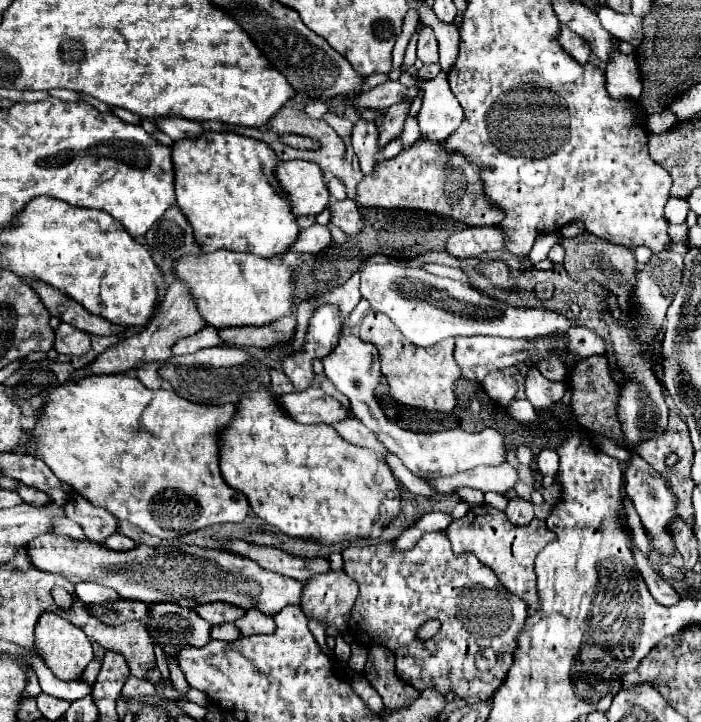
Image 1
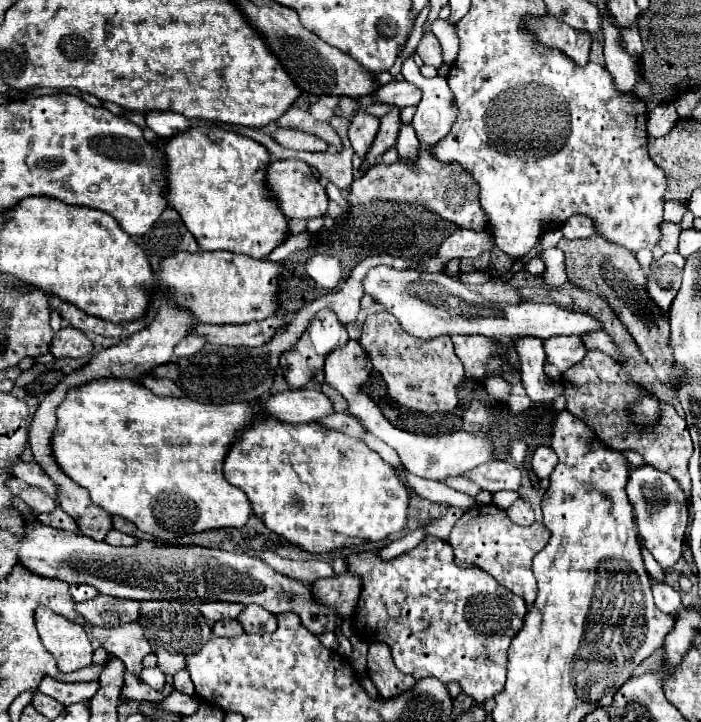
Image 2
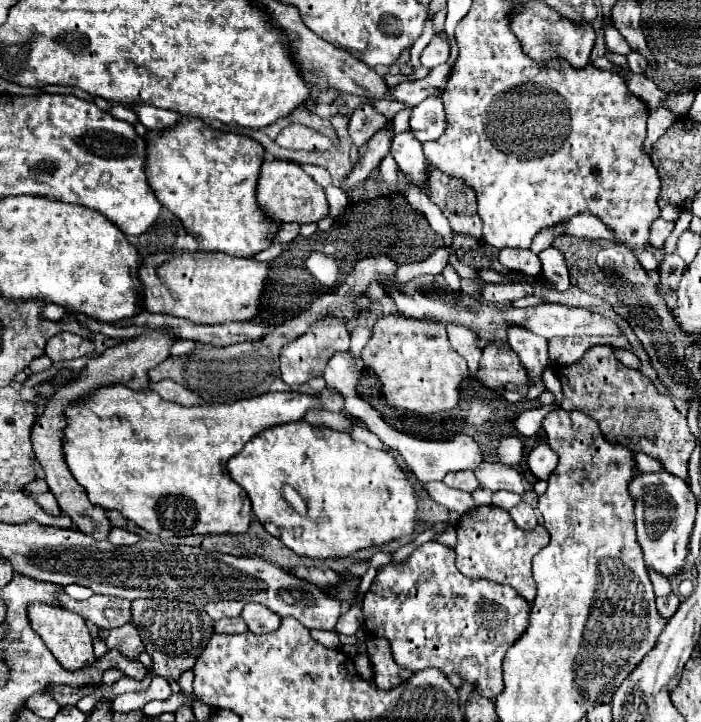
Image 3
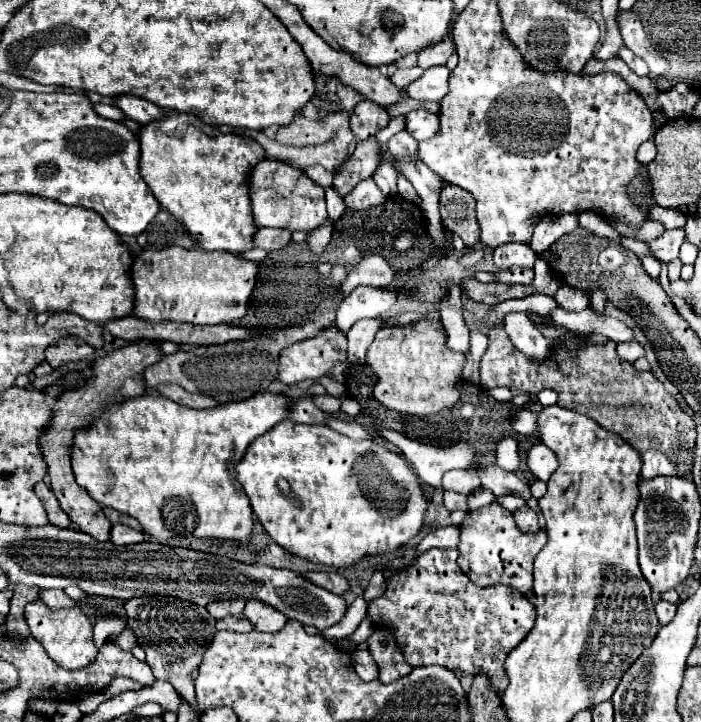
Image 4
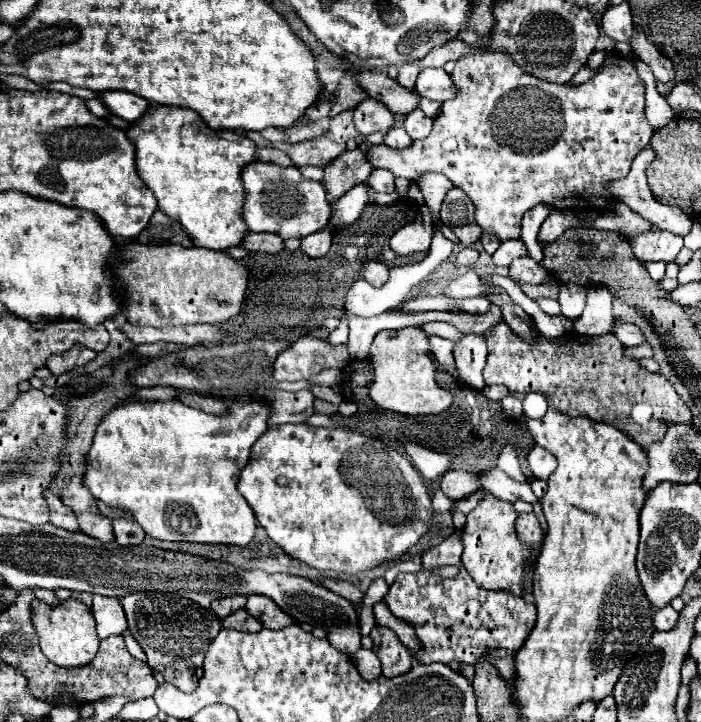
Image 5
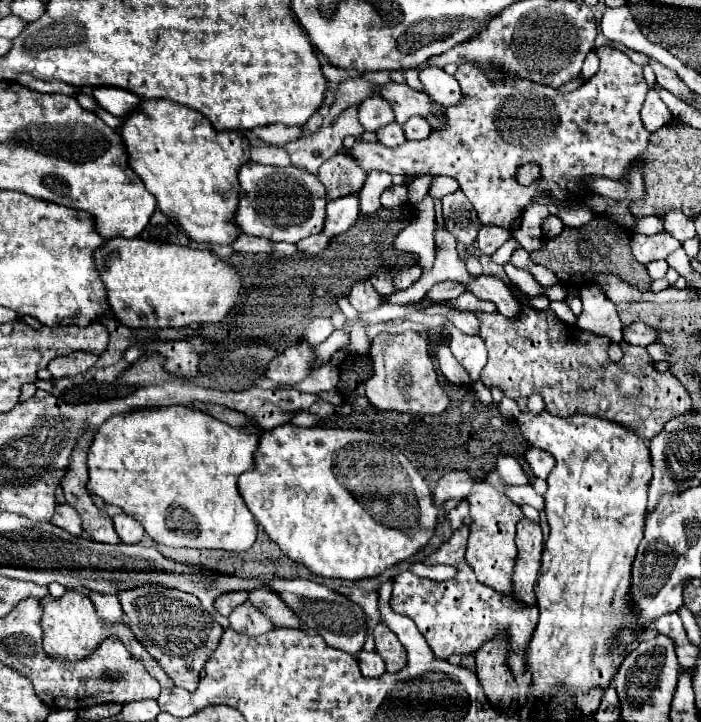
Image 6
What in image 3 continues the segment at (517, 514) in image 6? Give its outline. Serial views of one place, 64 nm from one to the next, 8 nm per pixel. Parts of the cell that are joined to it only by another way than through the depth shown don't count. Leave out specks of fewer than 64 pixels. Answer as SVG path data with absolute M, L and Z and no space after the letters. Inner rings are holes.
M480 506L470 510L456 524L458 544L456 544L456 568L472 580L490 580L498 584L510 584L528 602L536 596L536 584L532 578L532 558L550 540L544 526L536 526L532 532L520 530L510 514L498 506Z

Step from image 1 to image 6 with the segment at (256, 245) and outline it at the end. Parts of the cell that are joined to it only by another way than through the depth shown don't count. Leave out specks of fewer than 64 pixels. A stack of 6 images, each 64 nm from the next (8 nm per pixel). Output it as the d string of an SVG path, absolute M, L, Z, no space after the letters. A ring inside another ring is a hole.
M142 100L128 116L124 116L118 132L122 132L128 152L128 166L158 200L158 208L168 218L174 218L190 240L198 244L232 244L236 240L240 234L234 222L234 212L238 208L238 168L250 160L248 138L238 132L216 132L204 114L172 100Z

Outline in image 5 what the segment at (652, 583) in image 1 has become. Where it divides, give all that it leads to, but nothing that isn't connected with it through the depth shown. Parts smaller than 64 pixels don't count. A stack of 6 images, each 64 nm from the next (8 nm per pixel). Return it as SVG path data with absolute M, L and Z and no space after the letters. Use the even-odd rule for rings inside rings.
M672 606L658 610L654 616L654 628L658 632L668 632L668 630L676 628L676 622L678 622L678 612Z

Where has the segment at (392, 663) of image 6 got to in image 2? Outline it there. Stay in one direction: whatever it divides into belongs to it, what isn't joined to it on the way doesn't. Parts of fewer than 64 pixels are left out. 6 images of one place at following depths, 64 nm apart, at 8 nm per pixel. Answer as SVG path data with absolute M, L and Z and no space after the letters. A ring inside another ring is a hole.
M372 642L368 648L368 678L378 688L378 694L384 698L398 696L414 686L414 676L404 676L390 656L388 644Z

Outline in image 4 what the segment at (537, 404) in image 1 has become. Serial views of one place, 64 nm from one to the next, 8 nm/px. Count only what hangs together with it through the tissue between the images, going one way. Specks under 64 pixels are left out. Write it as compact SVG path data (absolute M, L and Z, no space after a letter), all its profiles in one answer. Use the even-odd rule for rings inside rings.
M510 312L504 318L504 328L518 350L530 354L532 358L540 360L552 348L552 344L540 334L540 330L532 324L526 312Z

